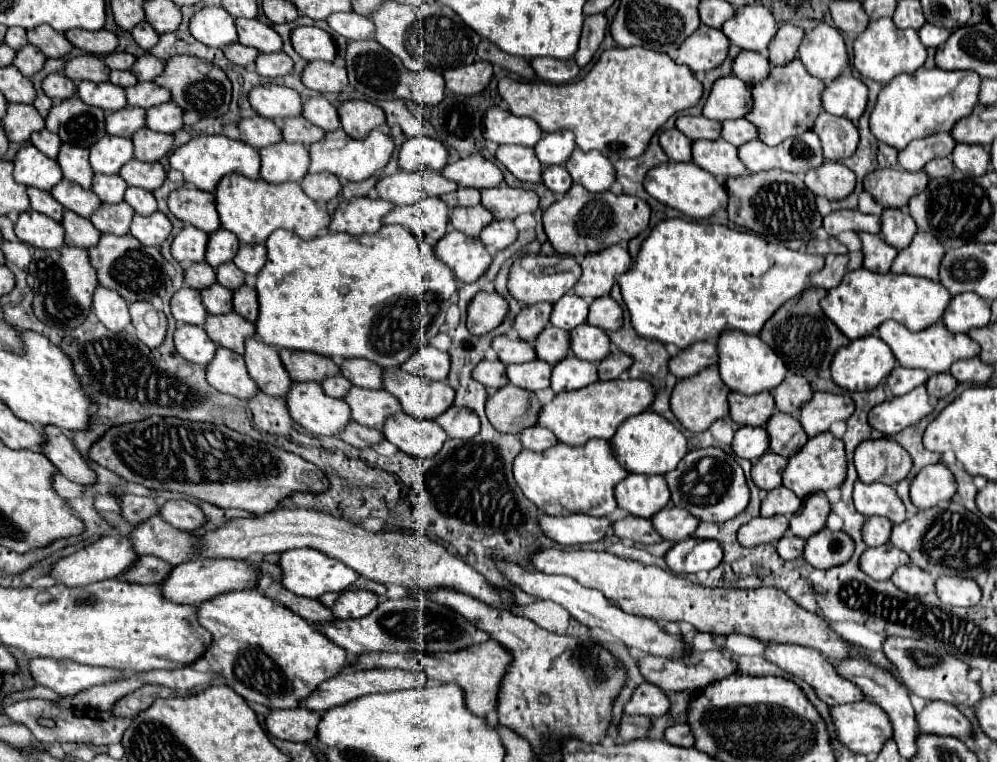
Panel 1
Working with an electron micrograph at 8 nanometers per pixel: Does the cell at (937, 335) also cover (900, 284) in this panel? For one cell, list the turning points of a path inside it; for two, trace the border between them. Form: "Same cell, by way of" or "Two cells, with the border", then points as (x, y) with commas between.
Two cells, with the border (877, 333), (878, 328), (888, 320), (897, 321), (897, 323), (905, 325), (909, 331), (914, 332), (924, 331), (927, 327), (932, 327), (942, 322)

